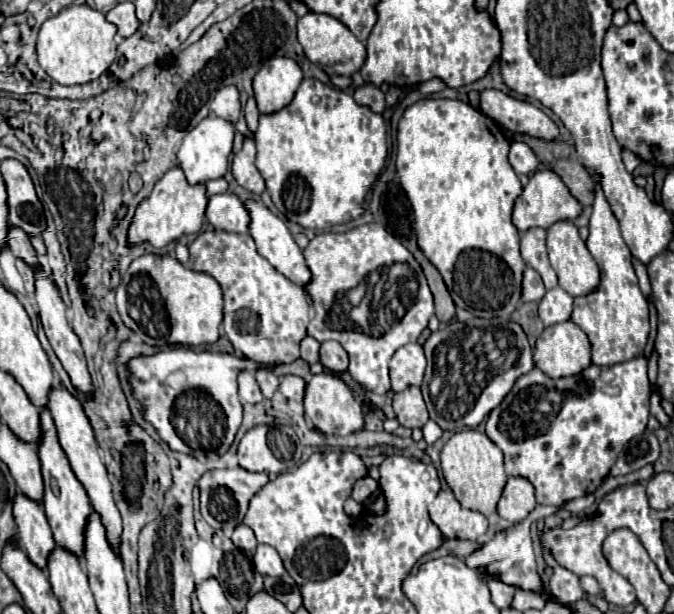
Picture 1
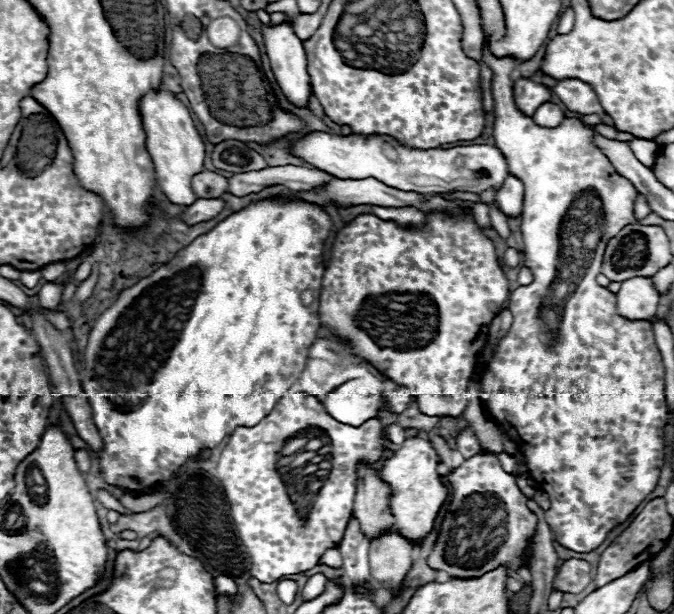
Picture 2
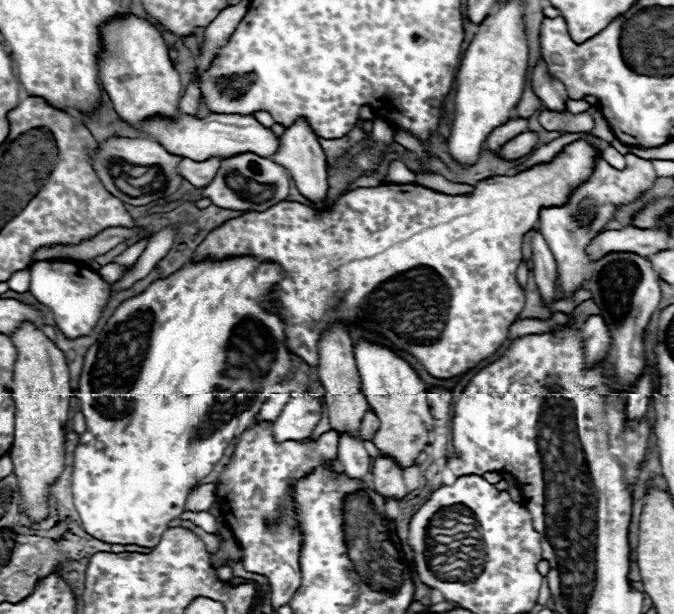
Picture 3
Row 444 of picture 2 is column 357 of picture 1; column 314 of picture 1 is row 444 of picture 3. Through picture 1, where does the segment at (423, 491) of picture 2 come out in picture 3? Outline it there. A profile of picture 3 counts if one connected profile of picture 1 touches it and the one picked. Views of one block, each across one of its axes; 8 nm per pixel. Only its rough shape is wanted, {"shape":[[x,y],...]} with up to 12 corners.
{"shape":[[360,340],[374,444],[416,464],[434,418],[425,383],[392,350]]}

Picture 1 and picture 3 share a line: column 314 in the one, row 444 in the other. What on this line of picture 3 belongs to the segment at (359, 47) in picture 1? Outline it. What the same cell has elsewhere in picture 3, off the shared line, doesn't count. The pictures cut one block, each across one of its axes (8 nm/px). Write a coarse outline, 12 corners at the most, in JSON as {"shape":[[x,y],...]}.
{"shape":[[30,322],[12,384],[18,508],[46,520],[66,460],[64,352]]}

